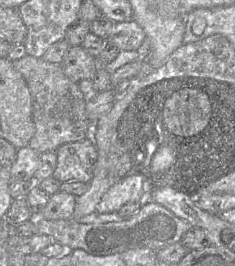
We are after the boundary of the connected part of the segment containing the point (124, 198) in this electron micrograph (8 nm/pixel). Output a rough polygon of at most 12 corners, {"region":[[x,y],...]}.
{"region":[[132,172],[113,182],[97,204],[98,213],[118,212],[153,188]]}

